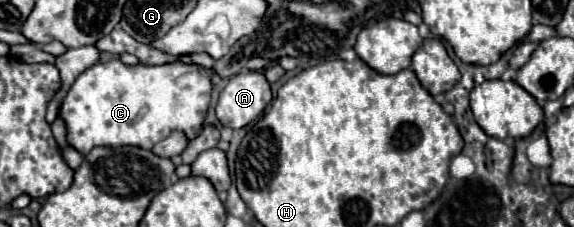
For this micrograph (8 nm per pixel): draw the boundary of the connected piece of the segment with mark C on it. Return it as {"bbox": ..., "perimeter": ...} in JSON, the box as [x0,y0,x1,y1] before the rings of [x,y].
{"bbox":[60,59,214,155],"perimeter":[[[120,59],[96,63],[86,69],[70,87],[60,107],[66,123],[66,141],[78,153],[88,155],[94,147],[136,145],[152,149],[172,131],[182,131],[194,139],[202,131],[202,123],[210,103],[214,69],[174,61],[168,65],[124,65]]]}

